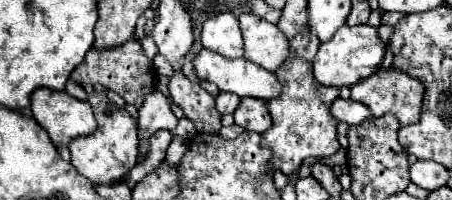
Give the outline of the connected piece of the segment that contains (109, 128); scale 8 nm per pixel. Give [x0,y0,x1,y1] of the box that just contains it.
[68,92,138,184]

